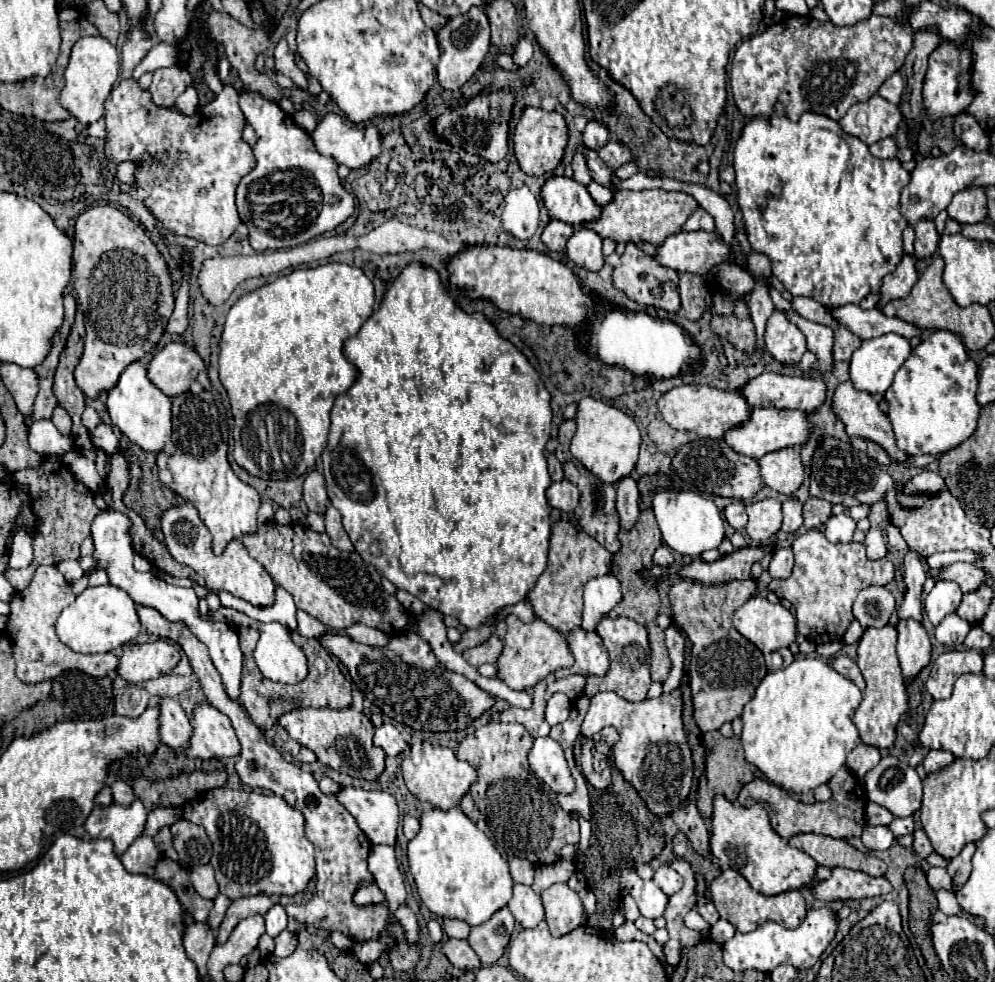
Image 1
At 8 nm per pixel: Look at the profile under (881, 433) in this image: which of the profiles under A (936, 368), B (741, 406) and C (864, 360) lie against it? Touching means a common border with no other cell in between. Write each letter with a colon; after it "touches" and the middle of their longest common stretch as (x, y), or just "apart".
A: touches (895, 437)
B: apart
C: touches (861, 390)

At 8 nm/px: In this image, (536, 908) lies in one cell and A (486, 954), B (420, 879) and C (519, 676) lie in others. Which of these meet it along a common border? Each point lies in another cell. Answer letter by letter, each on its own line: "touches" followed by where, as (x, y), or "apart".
A: touches (511, 913)
B: touches (511, 895)
C: apart

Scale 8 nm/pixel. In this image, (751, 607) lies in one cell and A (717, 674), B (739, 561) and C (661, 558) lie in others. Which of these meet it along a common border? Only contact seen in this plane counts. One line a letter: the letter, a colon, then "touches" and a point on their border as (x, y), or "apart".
A: touches (740, 632)
B: apart
C: apart

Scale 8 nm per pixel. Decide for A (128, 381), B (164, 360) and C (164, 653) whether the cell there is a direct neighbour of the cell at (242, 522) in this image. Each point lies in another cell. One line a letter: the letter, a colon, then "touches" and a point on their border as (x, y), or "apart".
A: touches (171, 433)
B: touches (180, 394)
C: apart

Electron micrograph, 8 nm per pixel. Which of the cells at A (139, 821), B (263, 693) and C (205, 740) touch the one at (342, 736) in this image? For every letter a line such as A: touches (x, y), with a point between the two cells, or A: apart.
A: apart
B: touches (321, 706)
C: apart

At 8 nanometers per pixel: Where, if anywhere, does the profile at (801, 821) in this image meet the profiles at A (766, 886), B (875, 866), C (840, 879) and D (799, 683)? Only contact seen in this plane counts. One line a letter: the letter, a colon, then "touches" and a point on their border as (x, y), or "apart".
A: touches (767, 814)
B: touches (819, 834)
C: apart
D: touches (780, 787)

